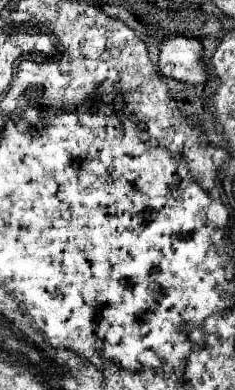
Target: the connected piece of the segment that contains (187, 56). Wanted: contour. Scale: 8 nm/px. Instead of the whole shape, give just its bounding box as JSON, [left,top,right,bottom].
[158,36,208,84]

